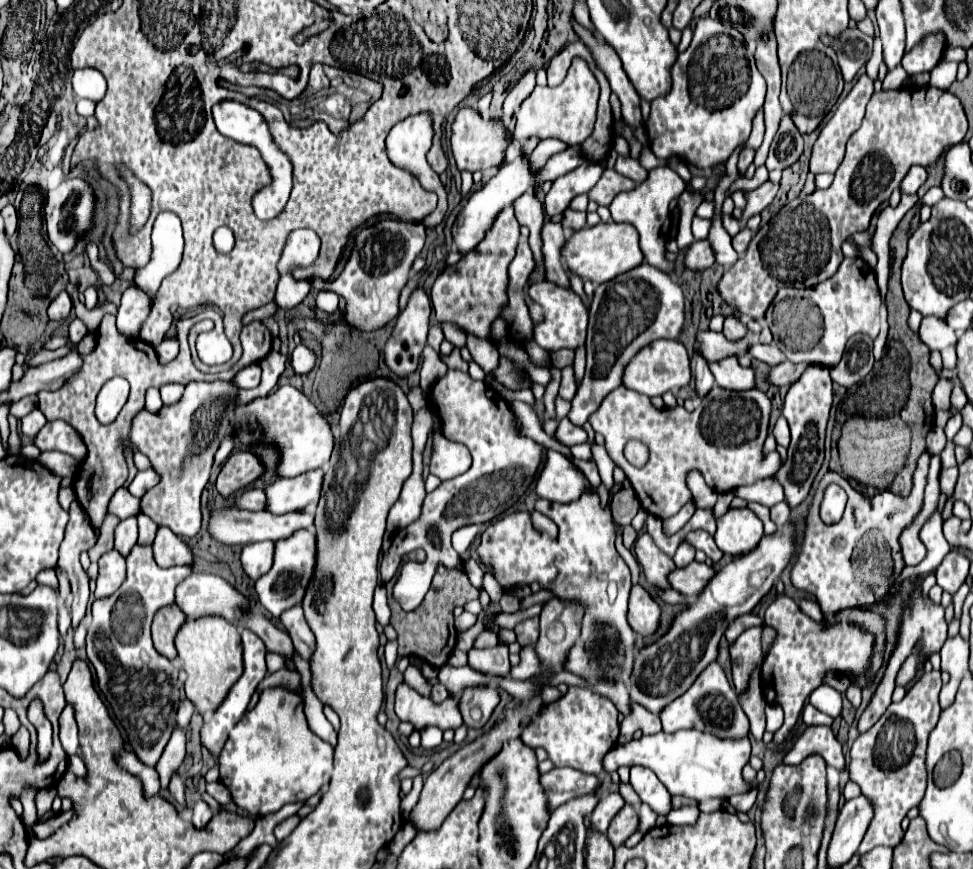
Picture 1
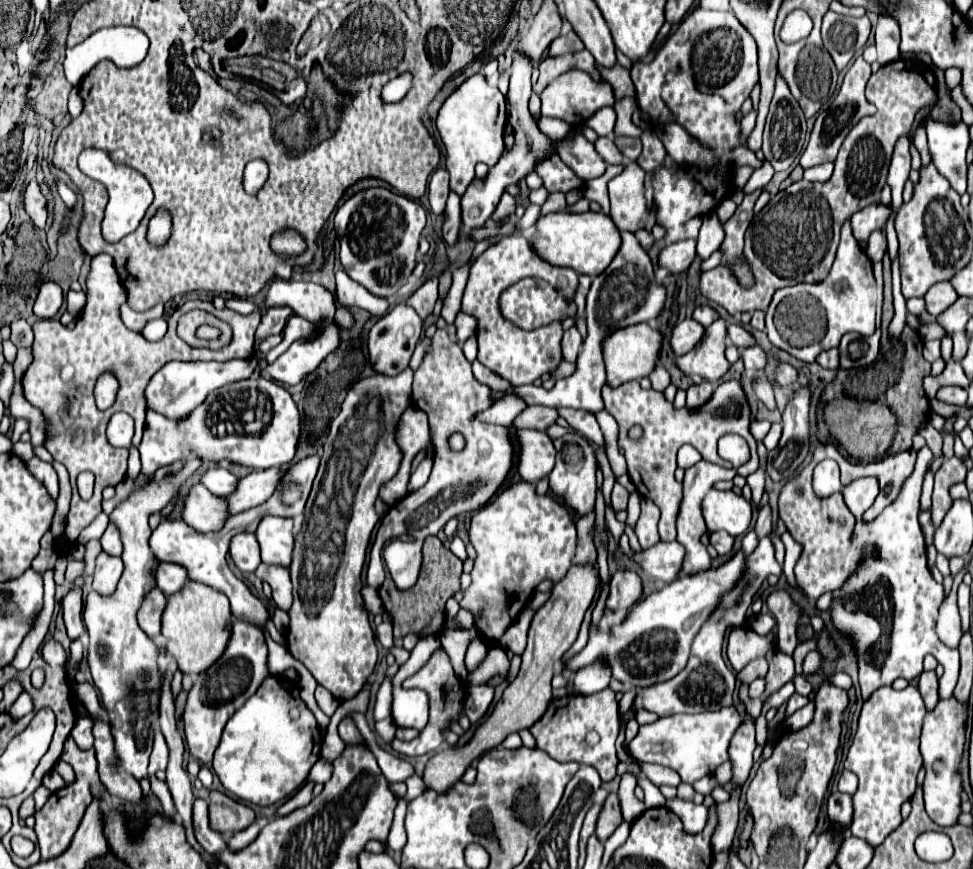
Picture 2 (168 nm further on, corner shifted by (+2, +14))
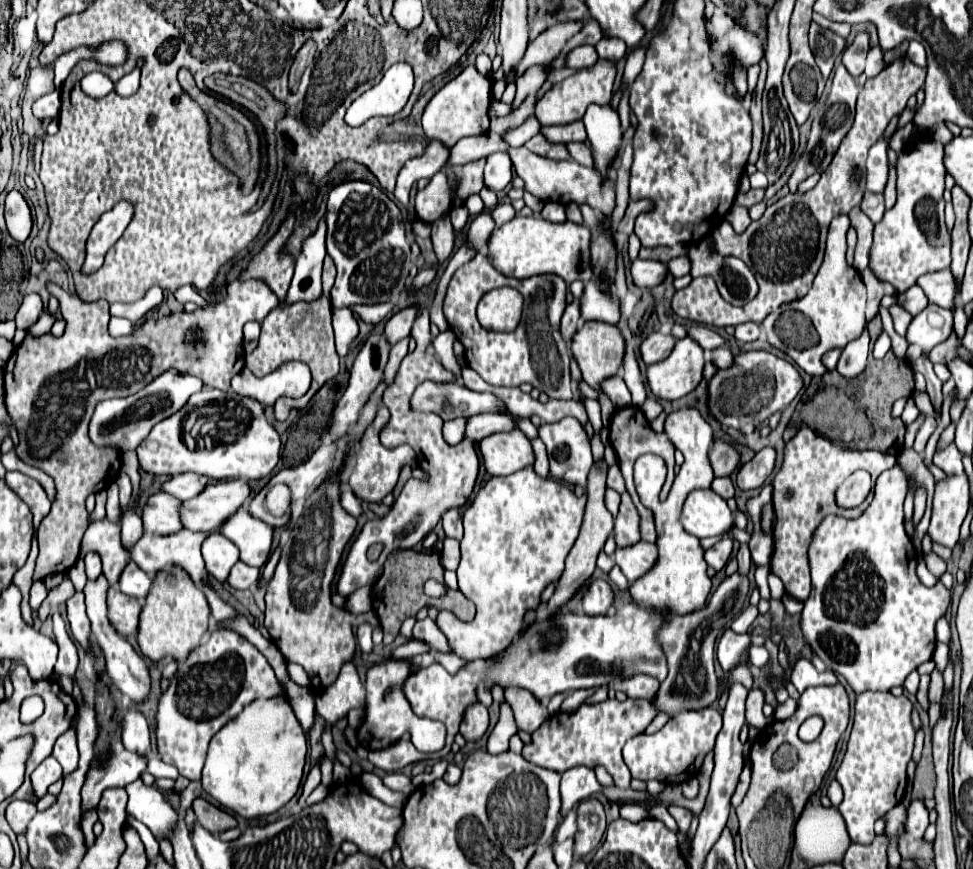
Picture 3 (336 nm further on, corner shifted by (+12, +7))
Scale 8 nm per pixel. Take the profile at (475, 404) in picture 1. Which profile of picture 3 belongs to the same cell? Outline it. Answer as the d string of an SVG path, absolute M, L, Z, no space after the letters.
M420 309L414 327L412 327L412 337L416 339L416 349L412 353L408 353L398 369L398 377L394 381L394 385L390 385L384 391L384 399L386 407L390 409L392 417L388 421L388 425L382 429L380 433L380 441L384 447L394 447L396 445L396 435L398 435L398 443L408 443L414 451L418 451L418 465L424 469L424 473L428 475L426 481L420 479L410 479L400 497L396 499L396 503L392 505L390 513L382 519L374 519L368 521L364 525L364 529L360 531L360 535L356 537L356 541L350 547L350 553L344 561L342 567L342 589L338 589L340 595L348 597L352 595L358 587L370 587L372 581L376 581L380 567L378 563L370 563L366 559L366 551L370 545L374 543L384 543L384 547L392 549L392 547L400 547L402 543L410 547L414 547L416 543L420 543L440 521L440 517L448 511L448 509L460 509L468 503L476 479L478 479L478 471L480 471L480 457L478 457L478 449L476 449L476 441L472 439L464 439L458 445L450 445L444 441L442 437L442 425L444 421L436 415L436 413L422 413L412 409L410 399L414 389L424 383L424 381L434 381L434 383L454 383L458 381L456 375L448 369L442 367L442 363L436 359L434 351L432 351L432 335L430 335L430 319L428 319L428 309Z

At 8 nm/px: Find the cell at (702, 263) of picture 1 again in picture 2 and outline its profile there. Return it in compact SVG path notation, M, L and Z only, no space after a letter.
M682 240L666 246L658 254L658 266L670 270L672 274L680 274L688 270L694 258L696 258L696 240Z

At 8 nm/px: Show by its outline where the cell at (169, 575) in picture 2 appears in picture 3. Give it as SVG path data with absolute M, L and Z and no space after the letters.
M128 561L122 577L120 577L120 591L136 597L140 603L146 601L146 595L152 589L152 577L148 573L144 573L134 561Z

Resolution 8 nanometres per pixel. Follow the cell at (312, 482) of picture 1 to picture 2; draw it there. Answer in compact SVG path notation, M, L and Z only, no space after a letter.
M268 468L254 470L248 476L240 478L238 490L234 490L234 494L222 496L226 500L226 510L230 510L230 514L238 514L266 502L266 498L270 498L278 488L282 474L284 470L280 468Z

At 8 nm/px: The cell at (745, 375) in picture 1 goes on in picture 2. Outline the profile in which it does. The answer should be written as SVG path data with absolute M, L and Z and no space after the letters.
M718 318L712 326L706 328L702 342L698 342L694 350L678 356L674 364L686 376L700 376L702 380L716 382L730 368L724 350L726 350L726 322Z

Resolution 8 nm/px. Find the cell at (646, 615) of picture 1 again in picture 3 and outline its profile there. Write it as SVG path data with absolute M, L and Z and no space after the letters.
M596 579L588 587L588 591L586 591L584 599L582 599L586 615L606 615L608 607L612 603L614 603L614 591L604 579Z

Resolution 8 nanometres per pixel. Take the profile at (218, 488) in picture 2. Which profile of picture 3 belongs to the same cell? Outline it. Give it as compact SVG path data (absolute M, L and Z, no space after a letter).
M180 473L180 475L174 475L170 481L166 481L162 485L162 491L172 493L174 497L178 497L182 501L188 501L188 499L198 497L206 489L206 485L208 485L208 477L204 477L204 475Z

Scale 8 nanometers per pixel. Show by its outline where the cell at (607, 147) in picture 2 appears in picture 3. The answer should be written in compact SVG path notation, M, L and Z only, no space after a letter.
M572 143L572 145L566 145L568 151L572 153L572 159L584 167L592 167L594 165L594 155L592 155L592 149L584 143Z

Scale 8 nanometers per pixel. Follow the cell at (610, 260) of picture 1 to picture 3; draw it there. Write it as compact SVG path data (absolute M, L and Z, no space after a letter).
M514 217L500 229L496 229L488 241L488 255L500 273L516 279L532 275L560 275L568 285L572 281L590 281L594 275L590 259L592 233L586 225L572 221L552 223L542 217Z

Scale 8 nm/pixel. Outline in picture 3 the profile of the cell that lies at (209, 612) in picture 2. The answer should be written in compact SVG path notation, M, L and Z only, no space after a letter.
M180 569L158 573L140 613L138 643L142 655L152 659L154 663L168 655L174 661L182 663L200 645L204 633L208 633L208 627L210 605L206 601L206 595L192 583L192 579L186 573L180 573Z

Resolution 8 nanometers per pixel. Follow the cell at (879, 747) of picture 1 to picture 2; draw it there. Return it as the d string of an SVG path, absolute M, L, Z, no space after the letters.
M882 686L868 700L864 700L858 732L848 750L844 762L846 770L858 776L858 790L852 796L854 818L850 832L872 846L878 846L892 830L902 822L900 806L910 800L916 790L916 776L922 768L920 756L920 732L926 716L924 700L918 688L908 686L904 690L894 690L892 686Z

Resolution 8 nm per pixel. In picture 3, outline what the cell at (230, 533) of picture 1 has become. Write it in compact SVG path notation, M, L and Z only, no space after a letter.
M170 493L152 495L142 513L144 531L160 535L178 533L180 529L184 529L180 511L182 511L182 501L176 499L174 495Z

